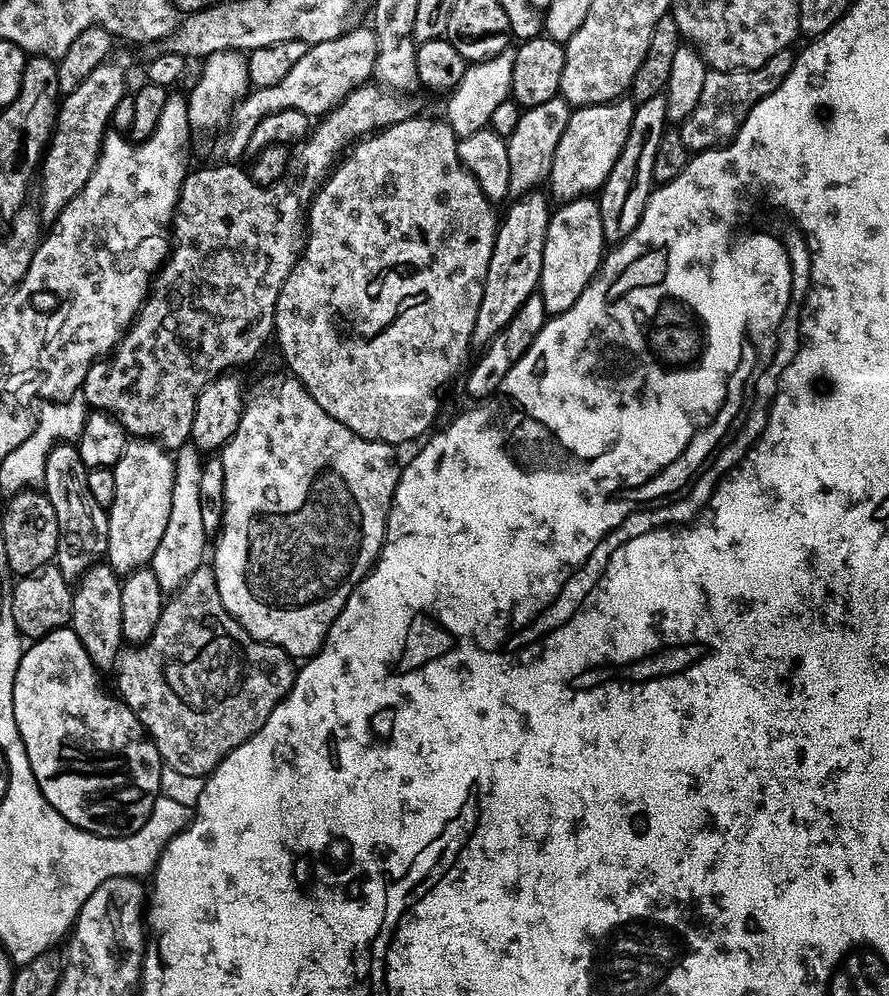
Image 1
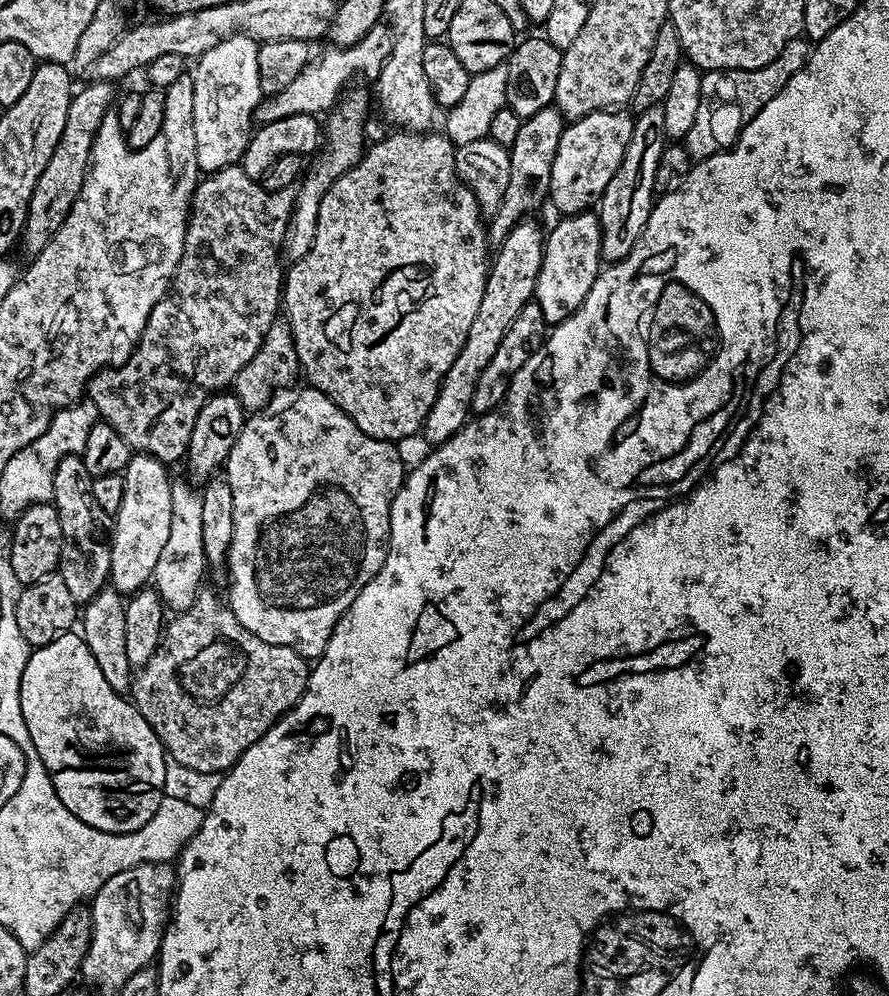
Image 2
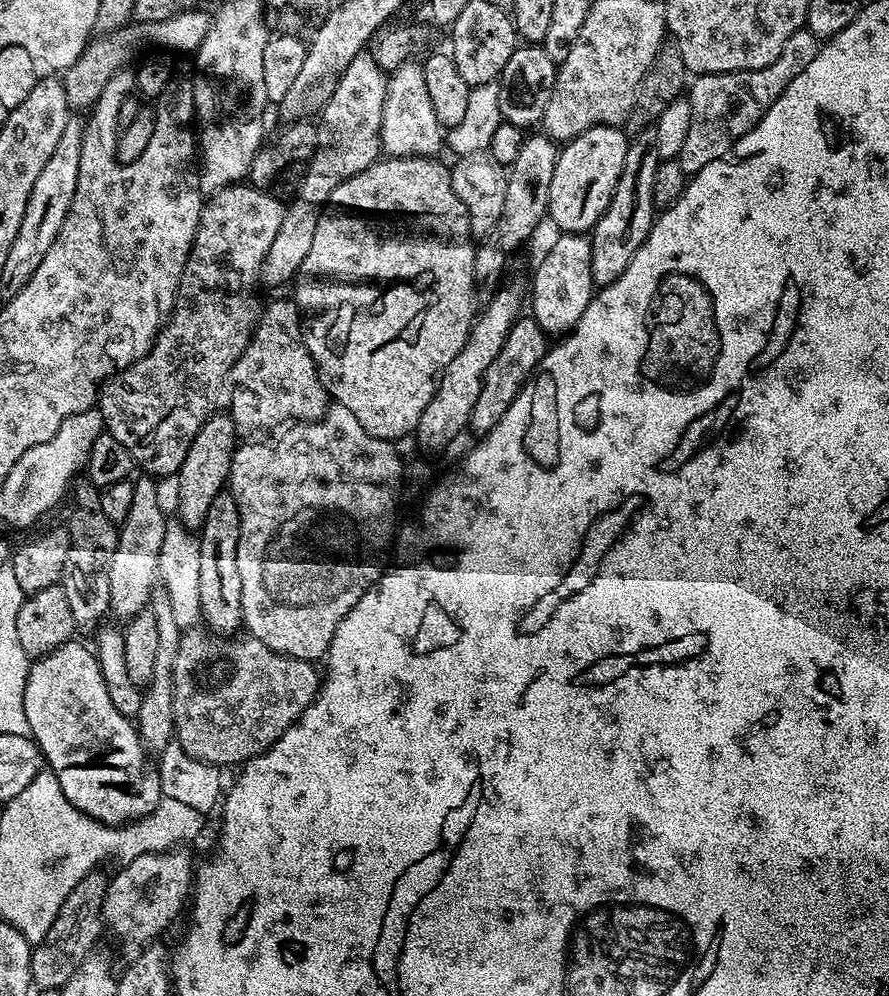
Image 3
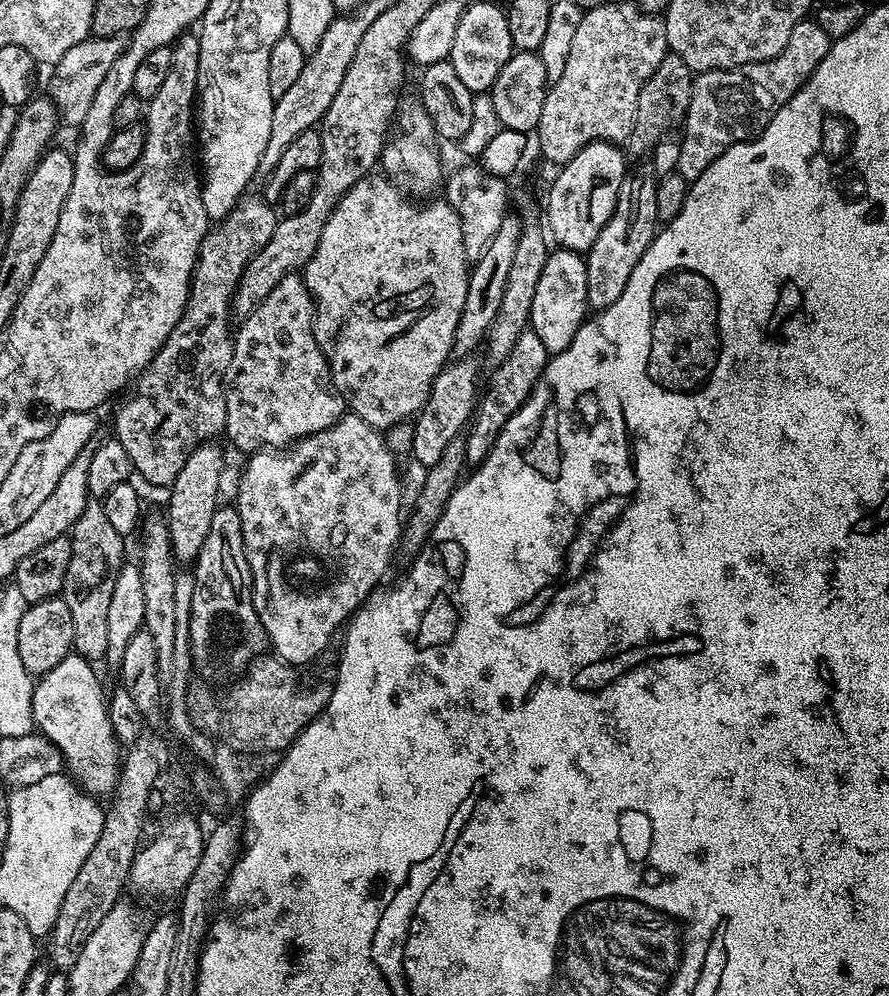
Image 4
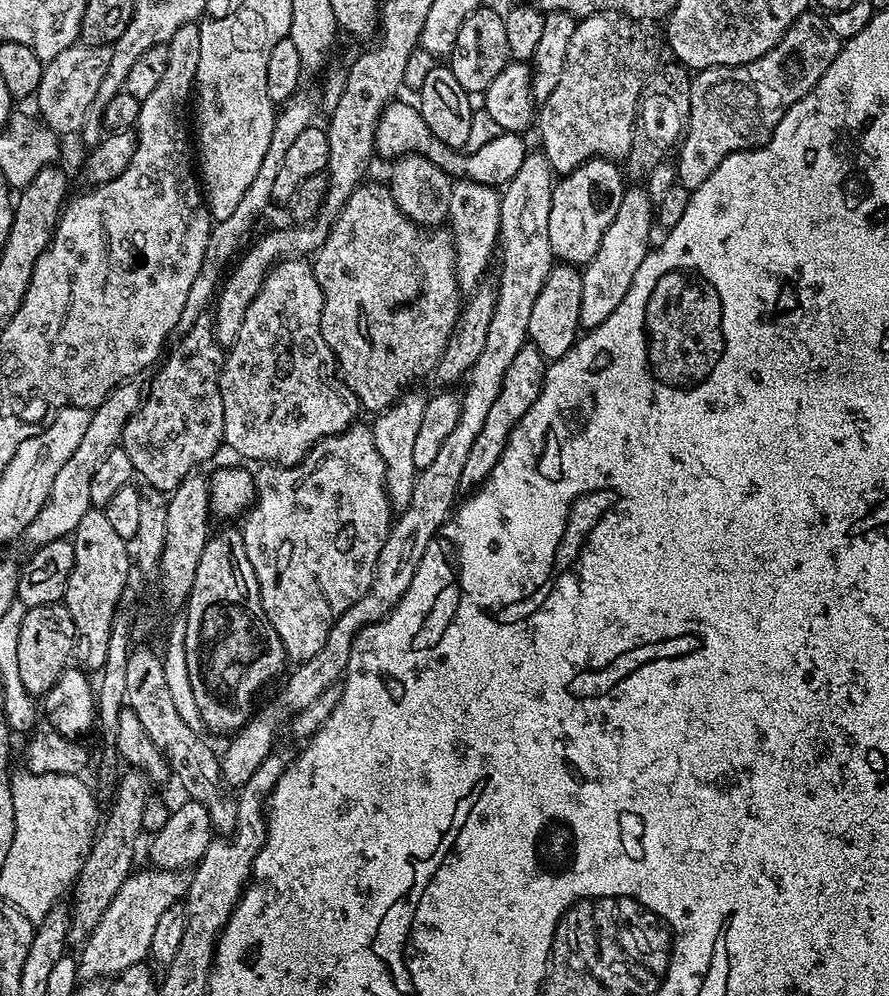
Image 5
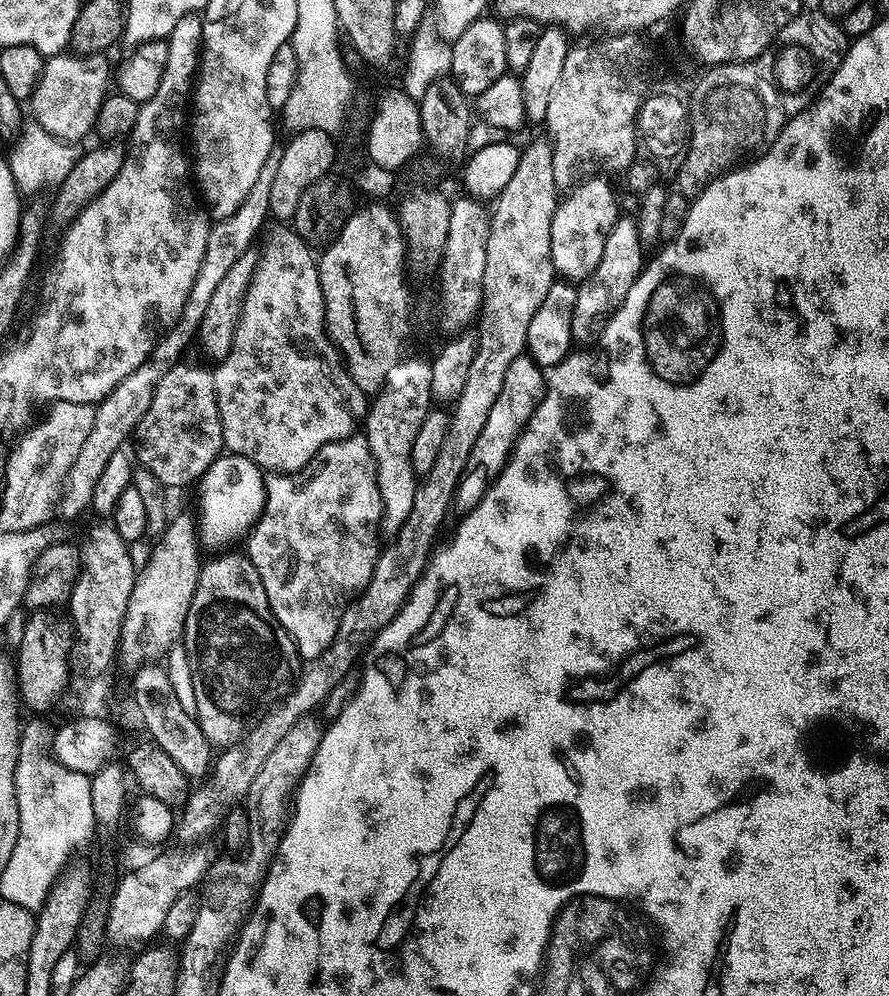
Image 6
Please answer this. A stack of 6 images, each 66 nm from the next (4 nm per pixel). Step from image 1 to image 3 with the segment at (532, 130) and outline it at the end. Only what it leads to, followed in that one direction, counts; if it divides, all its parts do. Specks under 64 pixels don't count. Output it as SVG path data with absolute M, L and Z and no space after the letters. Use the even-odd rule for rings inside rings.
M547 134L540 136L523 137L518 158L508 168L508 185L506 186L506 202L502 206L502 218L498 218L498 223L494 225L494 230L490 230L488 236L483 237L476 244L476 257L474 258L474 282L476 283L477 301L487 302L496 293L497 288L501 287L505 279L504 267L508 264L508 255L516 252L532 235L536 232L536 227L540 223L545 223L548 214L548 203L550 202L550 181L554 178L554 166L558 155L557 141Z

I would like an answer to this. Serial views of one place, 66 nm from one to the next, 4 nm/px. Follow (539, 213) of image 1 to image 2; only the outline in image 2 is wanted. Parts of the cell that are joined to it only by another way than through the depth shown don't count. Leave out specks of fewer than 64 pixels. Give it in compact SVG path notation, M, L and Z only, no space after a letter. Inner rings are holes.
M535 219L521 220L514 226L507 238L495 249L490 260L488 275L484 278L482 303L478 306L478 315L470 326L470 334L466 334L466 342L454 358L454 366L446 370L444 381L440 384L438 394L434 398L434 406L428 408L424 419L422 437L428 446L444 444L454 434L464 429L472 412L474 386L478 386L480 372L486 370L490 358L498 351L506 330L518 318L522 306L526 306L536 295L536 283L544 257L545 233L535 224Z

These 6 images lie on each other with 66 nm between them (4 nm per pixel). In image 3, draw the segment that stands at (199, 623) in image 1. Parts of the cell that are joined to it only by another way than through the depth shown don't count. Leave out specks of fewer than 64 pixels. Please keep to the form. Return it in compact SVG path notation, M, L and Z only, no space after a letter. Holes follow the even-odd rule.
M204 626L187 629L180 637L178 658L174 658L174 670L172 671L172 677L174 678L174 698L172 699L174 702L174 739L181 744L186 754L194 759L204 760L206 763L219 766L226 766L226 764L243 765L272 747L274 742L278 742L278 738L282 738L284 731L304 713L306 706L310 706L310 702L314 702L316 693L319 692L322 683L318 672L316 676L315 670L312 669L315 668L313 661L299 660L281 652L271 652L265 644L251 638L243 638L244 640L232 639L236 638L225 638L223 635L213 634Z

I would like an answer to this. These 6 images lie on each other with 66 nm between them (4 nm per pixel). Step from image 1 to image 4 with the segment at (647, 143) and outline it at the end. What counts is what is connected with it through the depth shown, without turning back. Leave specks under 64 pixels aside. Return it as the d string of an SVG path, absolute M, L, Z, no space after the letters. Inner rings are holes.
M651 163L636 164L627 169L622 178L622 186L618 190L618 202L614 206L614 214L610 214L610 222L602 226L598 238L588 247L586 259L586 294L588 307L599 310L613 304L626 290L626 282L630 282L630 274L634 274L634 266L642 258L642 254L650 246L658 231L656 218L656 171Z

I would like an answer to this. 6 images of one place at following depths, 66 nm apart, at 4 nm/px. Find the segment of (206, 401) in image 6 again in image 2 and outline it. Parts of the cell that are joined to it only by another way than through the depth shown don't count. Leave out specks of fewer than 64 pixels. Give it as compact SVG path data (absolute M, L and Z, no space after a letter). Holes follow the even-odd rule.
M233 166L224 168L221 172L213 172L205 175L197 183L196 193L192 195L192 211L188 213L188 229L186 230L186 242L182 250L182 258L178 262L175 274L172 275L170 291L167 296L161 298L154 306L150 318L146 322L146 330L142 330L139 342L135 350L130 354L128 361L119 366L109 366L96 373L86 385L87 399L94 402L98 410L100 420L105 424L114 426L118 434L128 443L133 453L144 453L159 460L165 466L172 466L175 460L185 459L190 434L194 430L194 421L198 419L198 410L210 397L223 393L224 388L233 383L236 375L242 370L242 366L248 364L254 354L258 354L258 346L266 338L266 330L270 330L272 324L277 323L278 313L282 308L282 268L280 272L280 260L282 261L282 249L284 247L284 235L288 233L288 223L292 217L294 200L288 192L267 192L259 183L251 180L244 173L243 167Z

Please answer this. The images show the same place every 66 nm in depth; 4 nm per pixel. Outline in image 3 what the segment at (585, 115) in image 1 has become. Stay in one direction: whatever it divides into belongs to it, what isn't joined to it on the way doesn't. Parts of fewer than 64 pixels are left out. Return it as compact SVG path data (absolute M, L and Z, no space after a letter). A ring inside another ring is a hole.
M599 124L594 126L590 130L586 130L582 134L578 134L572 140L567 141L559 149L556 157L556 165L554 166L554 178L550 181L550 202L548 203L548 214L547 219L553 220L554 223L560 227L559 231L564 234L588 234L591 233L592 229L595 228L596 223L602 218L602 214L610 206L610 198L614 194L614 190L618 186L618 178L622 178L622 166L626 162L626 154L628 153L628 146L630 143L629 133L624 133L623 127L614 124Z

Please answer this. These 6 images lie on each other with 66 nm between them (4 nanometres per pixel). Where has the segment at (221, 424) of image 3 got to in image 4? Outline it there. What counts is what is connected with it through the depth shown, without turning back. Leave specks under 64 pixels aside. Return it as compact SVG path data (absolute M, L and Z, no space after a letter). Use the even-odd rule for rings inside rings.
M205 442L197 446L186 458L186 466L178 470L178 478L170 486L172 492L168 496L168 529L173 553L188 562L195 561L202 550L202 542L206 542L206 534L210 534L210 518L214 518L214 510L221 503L220 479L224 476L224 452L216 442Z

